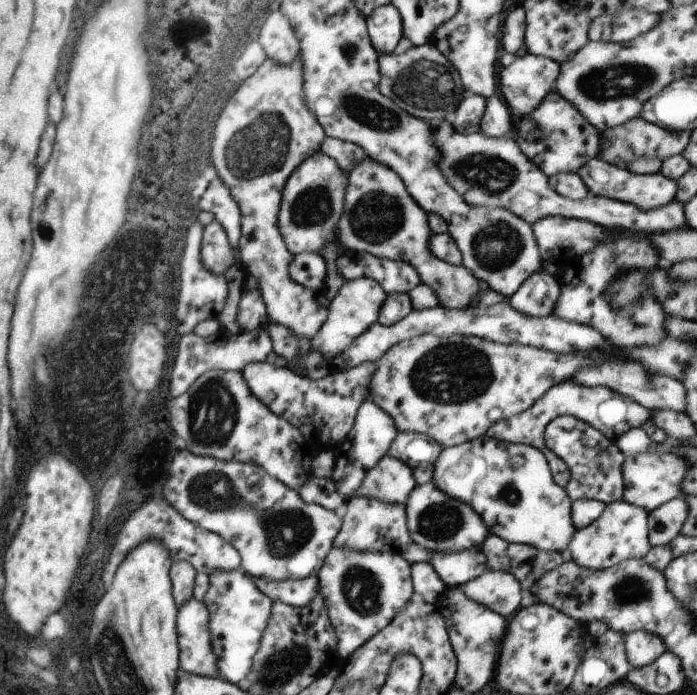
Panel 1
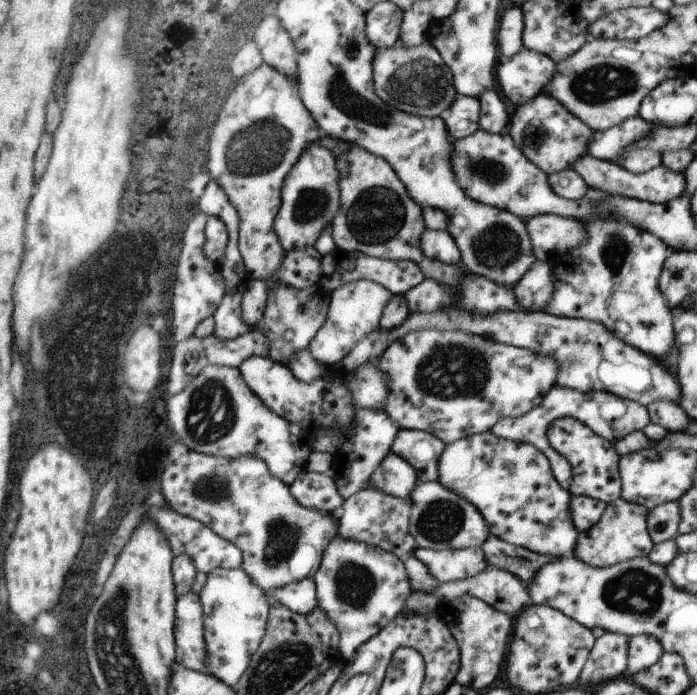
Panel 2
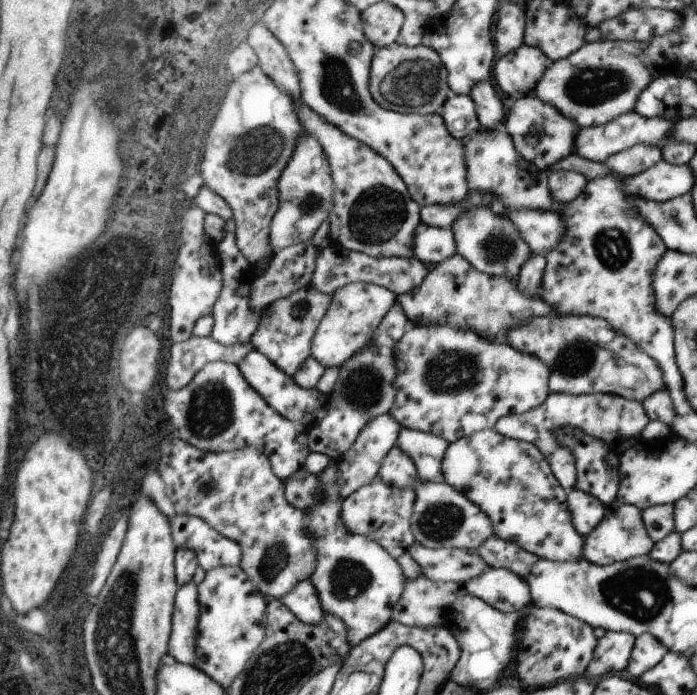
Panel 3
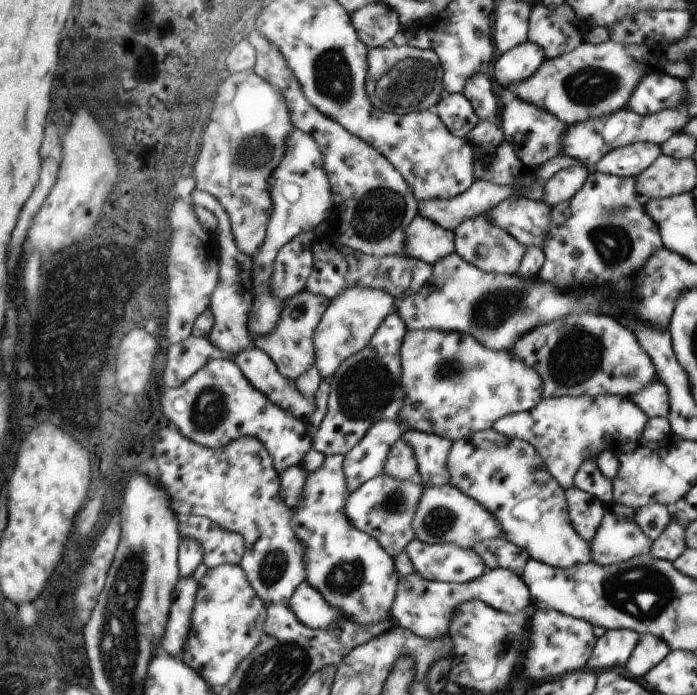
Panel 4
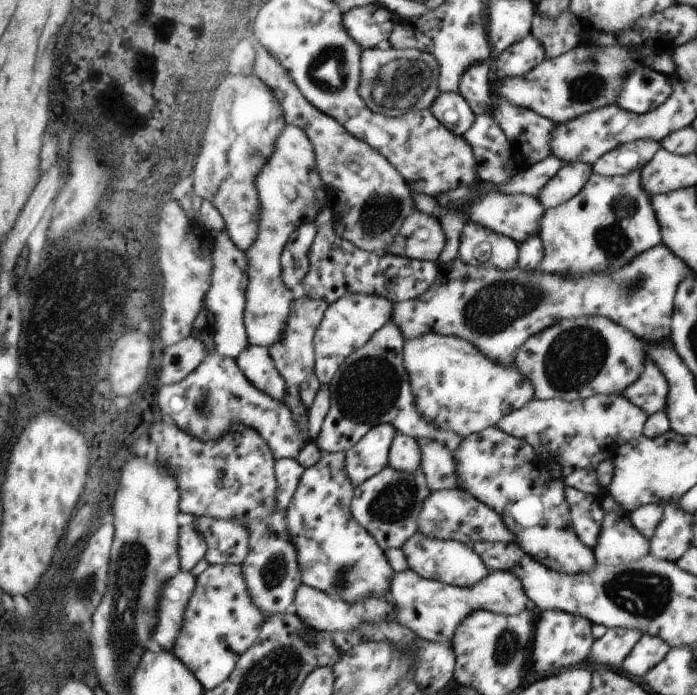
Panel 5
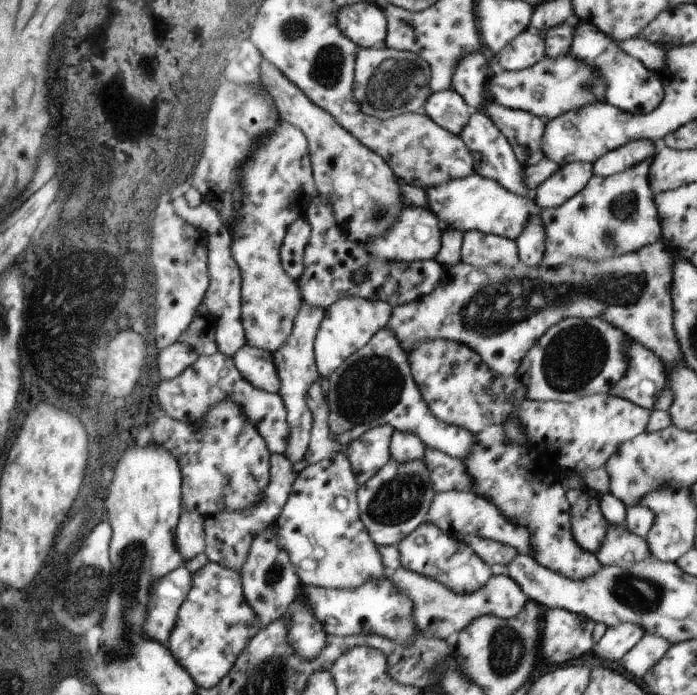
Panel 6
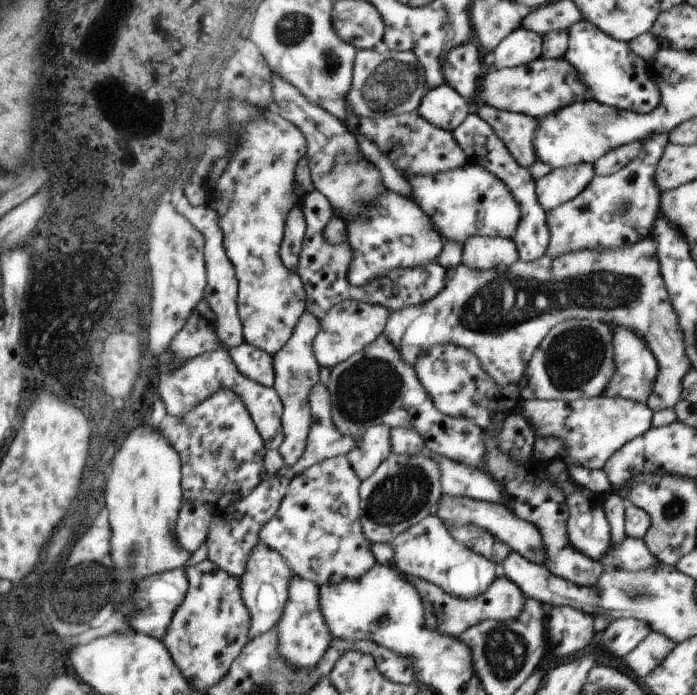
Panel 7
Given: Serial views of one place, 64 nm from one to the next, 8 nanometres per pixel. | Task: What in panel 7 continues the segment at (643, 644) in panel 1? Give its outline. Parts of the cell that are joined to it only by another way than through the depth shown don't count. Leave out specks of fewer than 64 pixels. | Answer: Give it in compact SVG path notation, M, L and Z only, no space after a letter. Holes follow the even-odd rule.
M651 632L645 640L641 640L641 644L637 644L637 648L633 648L633 652L625 656L625 662L637 678L645 678L673 652L675 646L677 642L669 636Z

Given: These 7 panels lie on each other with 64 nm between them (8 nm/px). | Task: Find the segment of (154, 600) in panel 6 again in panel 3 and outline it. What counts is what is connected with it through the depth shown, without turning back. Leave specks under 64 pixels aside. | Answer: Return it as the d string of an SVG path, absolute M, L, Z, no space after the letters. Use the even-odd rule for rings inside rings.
M191 580L177 590L177 608L173 634L169 642L169 654L181 662L193 666L197 644L197 620L199 620L199 588Z

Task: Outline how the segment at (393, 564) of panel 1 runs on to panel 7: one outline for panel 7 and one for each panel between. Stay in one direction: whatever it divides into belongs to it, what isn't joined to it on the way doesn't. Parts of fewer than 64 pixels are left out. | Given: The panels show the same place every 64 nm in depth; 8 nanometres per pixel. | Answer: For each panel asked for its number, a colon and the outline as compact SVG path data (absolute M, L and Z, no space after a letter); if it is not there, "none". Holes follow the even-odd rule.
2: M335 534L325 546L321 566L311 580L315 582L319 608L327 612L331 622L339 628L343 662L351 660L361 644L377 636L397 614L401 614L401 608L405 608L405 600L411 592L403 560L377 546L345 540L339 534Z
3: M331 460L329 466L317 476L315 502L305 512L305 530L309 538L313 538L315 550L315 570L311 574L311 584L319 596L323 610L329 616L339 618L349 628L351 646L361 644L369 636L381 632L389 622L405 590L405 576L393 556L381 548L375 540L351 534L341 518L341 476L337 468L337 460Z
4: M327 456L323 464L309 472L303 482L301 498L293 510L293 532L305 546L305 584L319 590L325 600L343 610L345 618L359 626L379 624L389 620L389 612L397 594L399 576L393 558L381 544L357 530L345 514L349 500L347 478L343 474L345 456Z
5: M323 454L315 466L301 474L285 510L287 534L297 552L301 582L349 604L369 594L387 594L393 578L385 552L351 512L353 496L355 486L347 474L345 454Z
6: M337 452L331 458L305 466L305 470L297 474L281 514L275 518L271 526L267 526L271 530L271 538L277 542L277 548L289 554L289 560L297 568L297 576L303 586L325 588L325 590L349 590L365 584L371 578L383 576L385 566L379 554L379 546L375 546L361 520L359 498L357 498L359 486L361 484L357 482L349 458L345 456L345 452Z
7: M335 456L309 466L289 482L275 516L259 530L257 544L279 552L295 576L301 574L301 578L309 578L317 586L361 578L377 560L371 552L371 542L361 530L359 486L361 480L347 456Z

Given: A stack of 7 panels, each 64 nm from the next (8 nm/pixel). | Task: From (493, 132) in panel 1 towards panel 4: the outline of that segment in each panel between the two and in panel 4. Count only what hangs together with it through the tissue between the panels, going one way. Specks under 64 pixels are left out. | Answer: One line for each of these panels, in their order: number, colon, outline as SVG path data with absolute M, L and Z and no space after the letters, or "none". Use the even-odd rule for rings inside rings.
2: M487 88L485 92L481 92L481 96L475 96L475 98L479 102L479 130L491 132L491 134L507 132L509 118L499 96L491 88Z
3: M481 80L479 84L473 84L473 90L469 92L469 100L473 102L473 110L479 126L493 128L493 130L501 128L503 108L489 80Z
4: M479 72L477 76L471 76L465 82L465 90L461 92L473 106L473 112L479 116L479 120L499 120L499 102L495 100L491 92L491 82L485 76L485 72Z

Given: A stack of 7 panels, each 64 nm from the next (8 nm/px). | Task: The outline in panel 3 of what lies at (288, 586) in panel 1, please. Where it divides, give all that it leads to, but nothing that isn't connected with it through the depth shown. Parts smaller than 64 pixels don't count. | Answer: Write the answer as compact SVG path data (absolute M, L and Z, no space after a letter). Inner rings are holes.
M305 580L301 584L297 584L283 600L281 600L301 622L309 624L309 626L319 626L323 624L323 618L329 616L321 602L319 596L311 584L311 580Z

